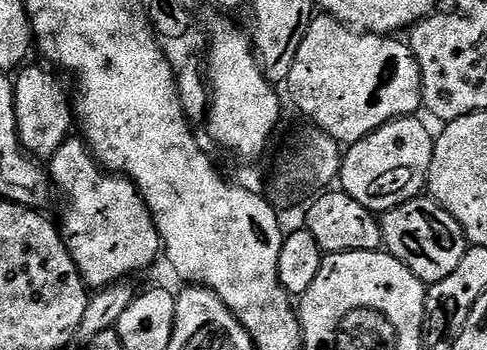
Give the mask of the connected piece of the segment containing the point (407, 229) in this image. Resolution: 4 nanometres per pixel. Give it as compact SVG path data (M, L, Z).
M420 194L393 210L382 213L383 243L386 251L409 269L424 285L430 286L449 278L461 258L465 258L469 241L463 227L438 202Z

